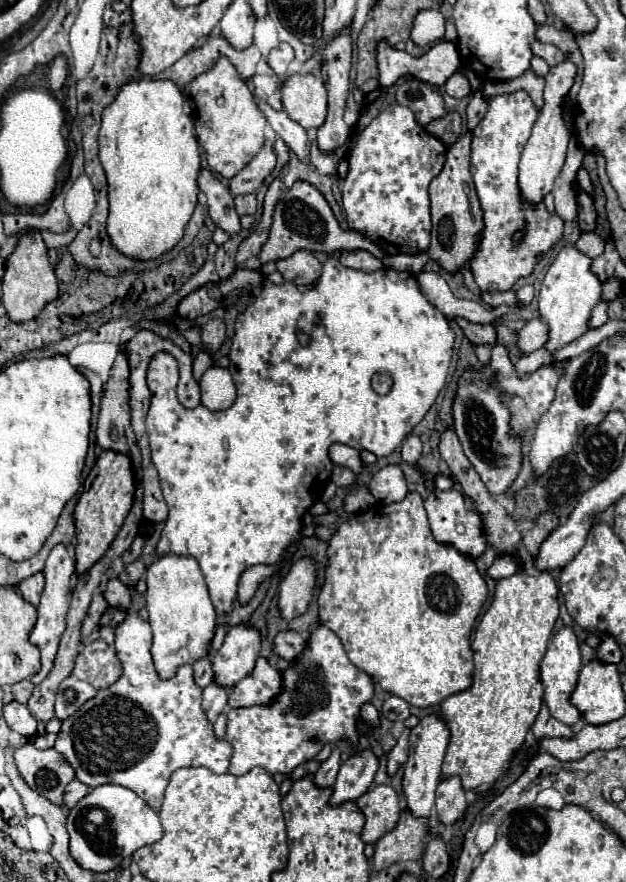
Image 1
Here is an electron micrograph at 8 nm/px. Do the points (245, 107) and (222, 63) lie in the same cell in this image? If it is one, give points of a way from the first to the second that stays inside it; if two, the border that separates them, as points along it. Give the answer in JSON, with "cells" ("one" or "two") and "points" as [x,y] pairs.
{"cells":"one","points":[[230,88]]}

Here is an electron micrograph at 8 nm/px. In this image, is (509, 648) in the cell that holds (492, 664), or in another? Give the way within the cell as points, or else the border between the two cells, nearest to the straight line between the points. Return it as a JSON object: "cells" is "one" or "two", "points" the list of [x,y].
{"cells":"one","points":[[490,663]]}

